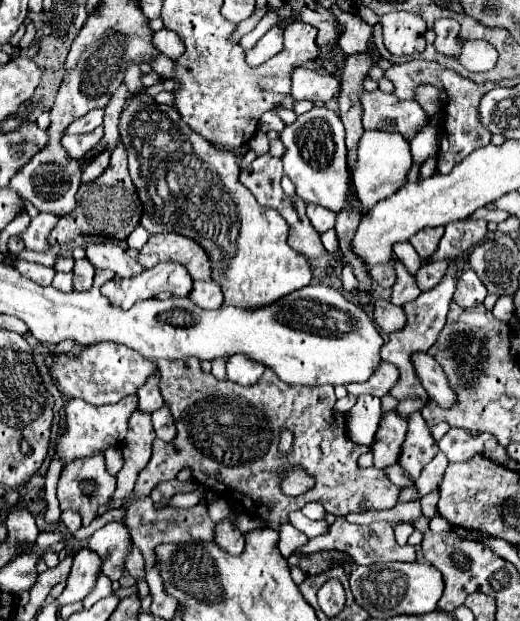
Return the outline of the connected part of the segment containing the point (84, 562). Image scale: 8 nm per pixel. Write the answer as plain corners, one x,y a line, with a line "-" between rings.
81,548
73,556
73,568
67,578
67,586
63,594
57,598
59,604
75,604
83,602
85,596
89,596
97,584
97,578
101,576
101,556
89,548

